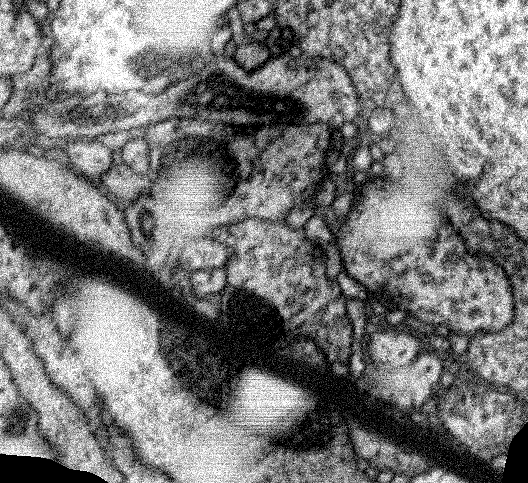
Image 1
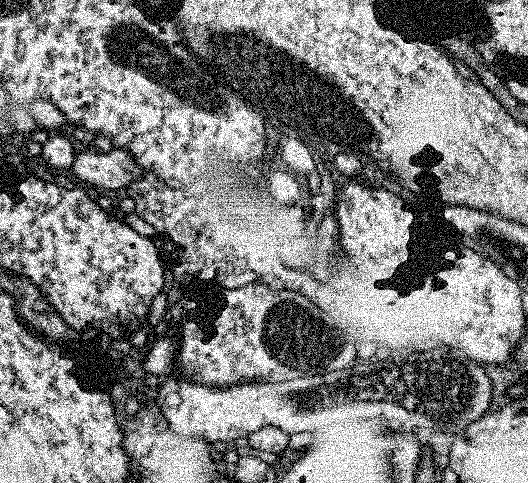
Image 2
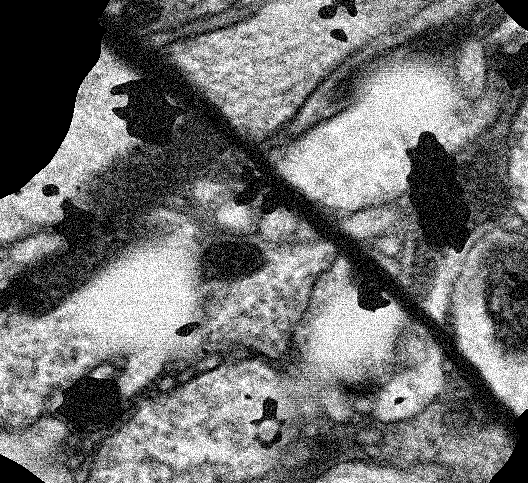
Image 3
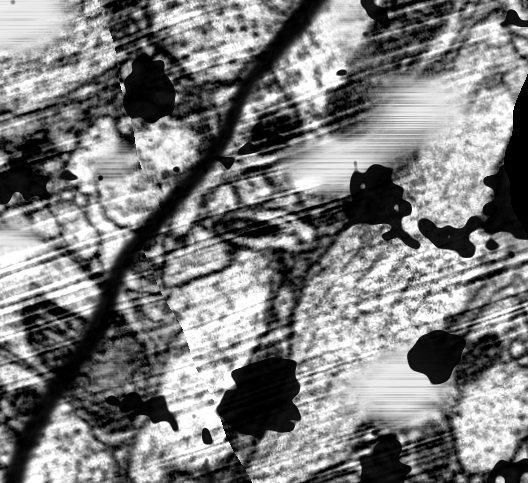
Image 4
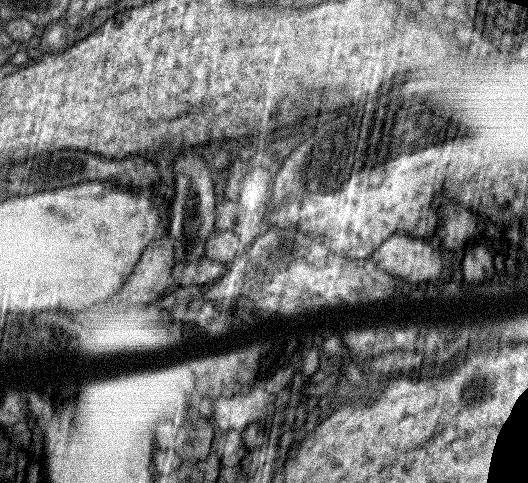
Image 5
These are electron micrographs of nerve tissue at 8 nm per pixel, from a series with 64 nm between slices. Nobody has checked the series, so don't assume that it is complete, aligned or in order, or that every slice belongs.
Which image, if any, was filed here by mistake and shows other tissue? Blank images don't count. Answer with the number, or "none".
none

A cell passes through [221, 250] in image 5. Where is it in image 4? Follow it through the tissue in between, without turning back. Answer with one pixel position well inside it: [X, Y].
[253, 189]

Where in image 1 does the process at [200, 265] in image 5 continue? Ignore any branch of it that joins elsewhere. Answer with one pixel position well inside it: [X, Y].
[204, 253]

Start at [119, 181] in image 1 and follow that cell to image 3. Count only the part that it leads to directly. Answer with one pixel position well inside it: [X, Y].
[254, 293]

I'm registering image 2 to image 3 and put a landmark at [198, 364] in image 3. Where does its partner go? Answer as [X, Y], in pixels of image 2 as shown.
[137, 220]

